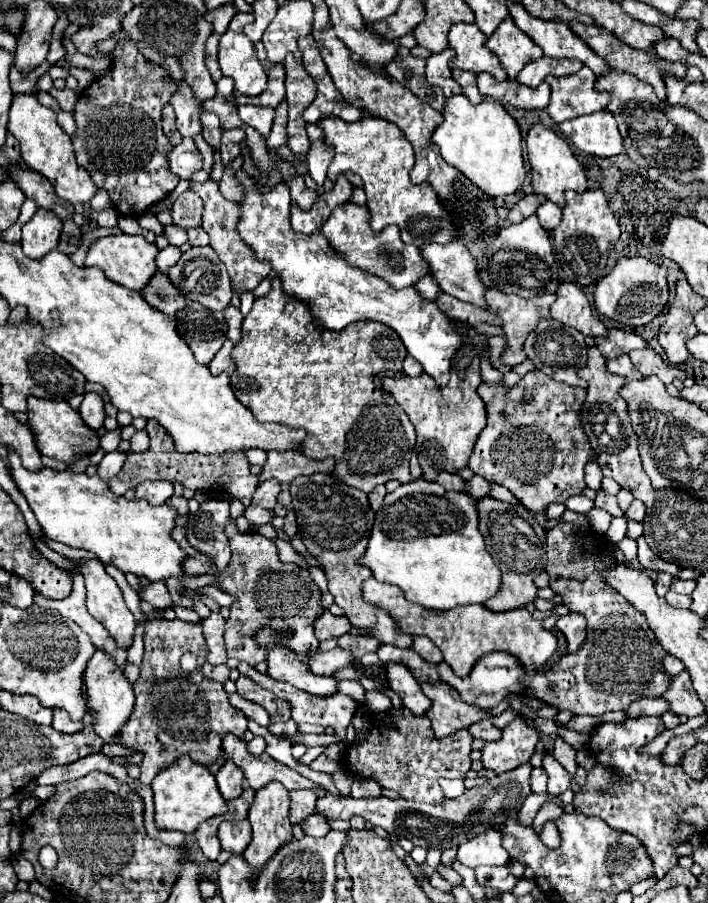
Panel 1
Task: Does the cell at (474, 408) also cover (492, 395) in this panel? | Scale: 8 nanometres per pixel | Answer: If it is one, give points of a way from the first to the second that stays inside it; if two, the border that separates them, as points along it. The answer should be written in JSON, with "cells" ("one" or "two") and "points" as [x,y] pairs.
{"cells":"two","points":[[468,467],[470,456],[478,441],[478,436],[487,424],[486,405],[477,391],[481,383]]}

